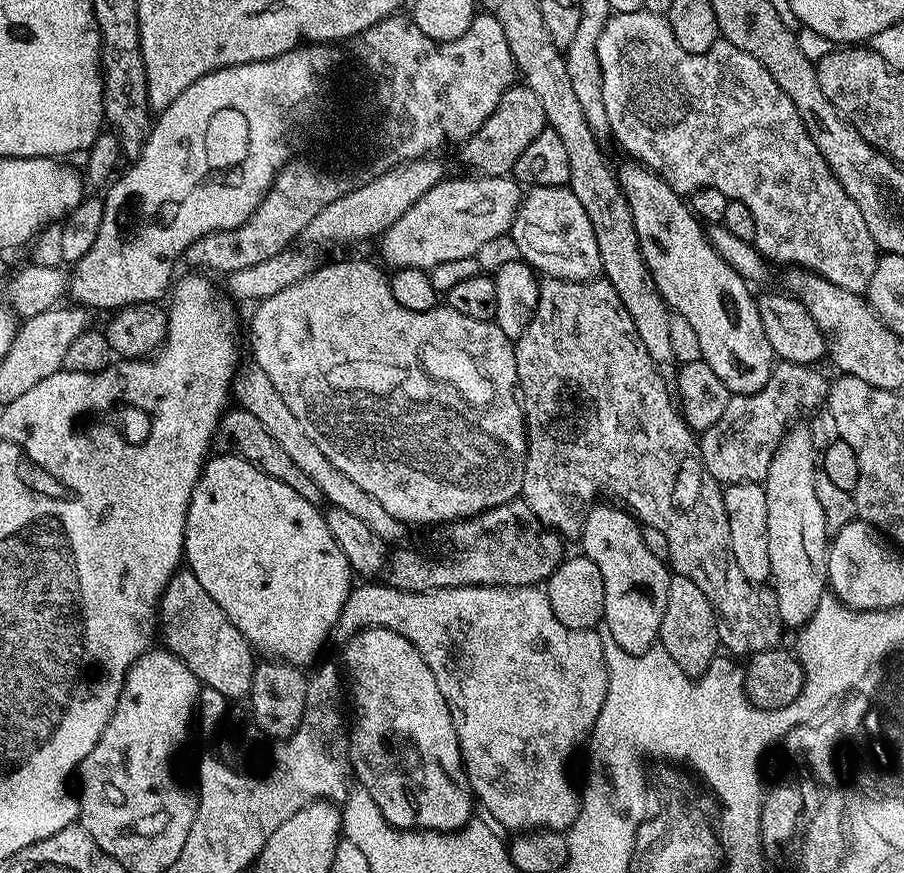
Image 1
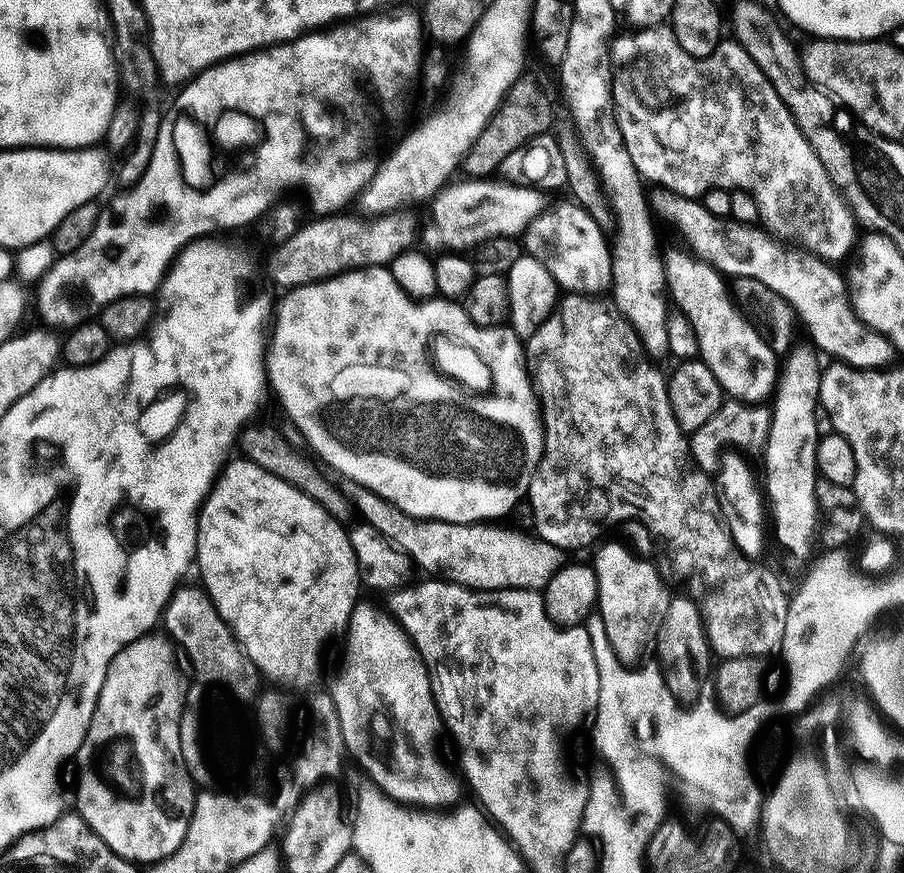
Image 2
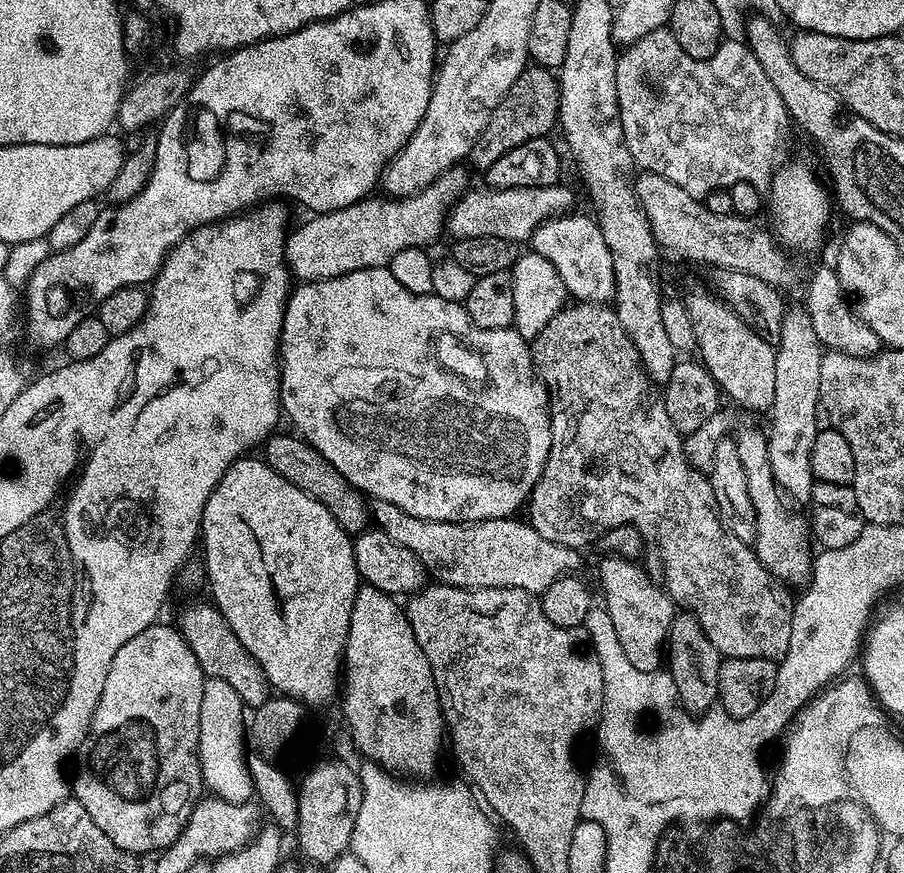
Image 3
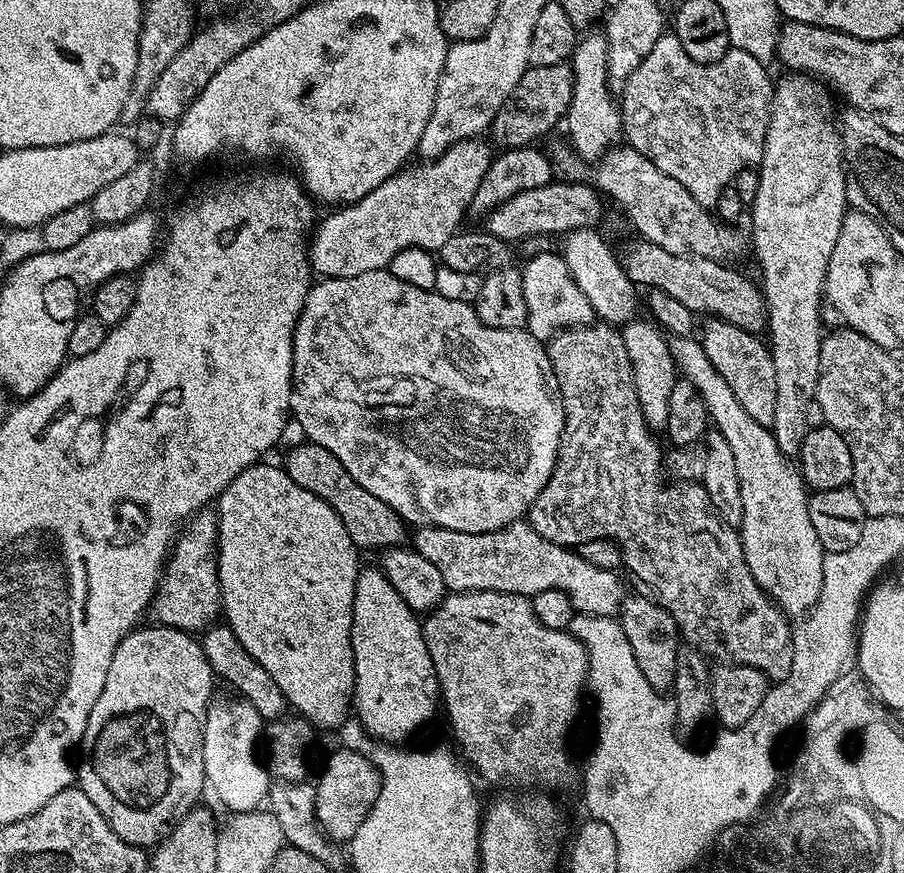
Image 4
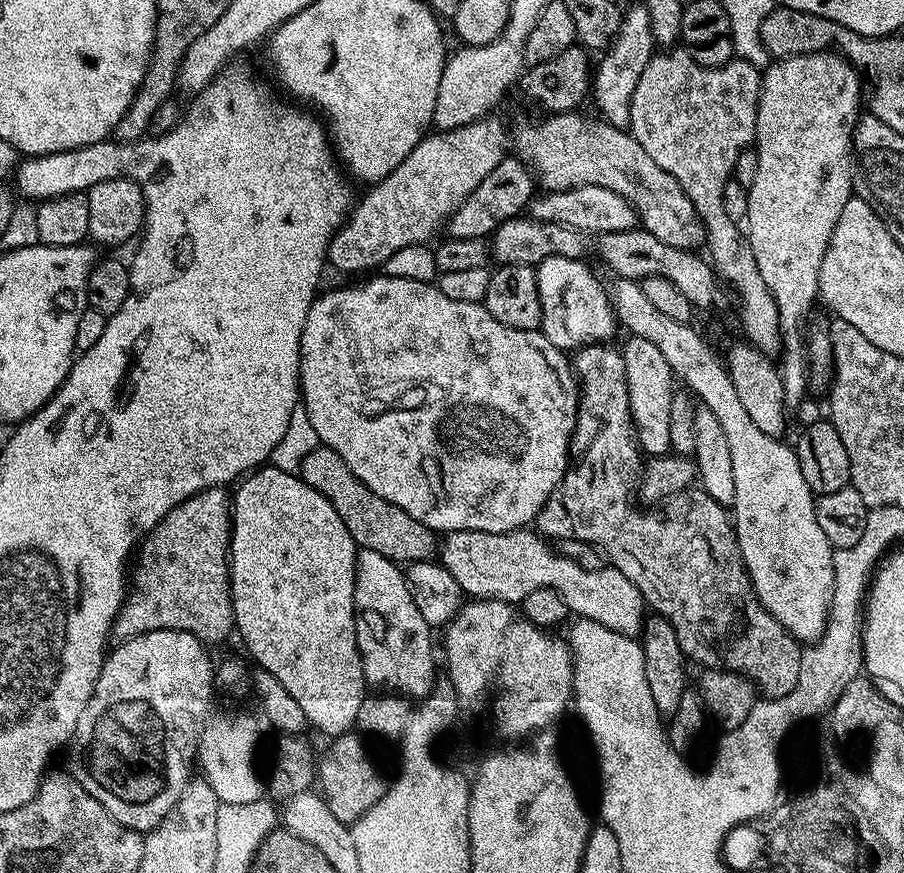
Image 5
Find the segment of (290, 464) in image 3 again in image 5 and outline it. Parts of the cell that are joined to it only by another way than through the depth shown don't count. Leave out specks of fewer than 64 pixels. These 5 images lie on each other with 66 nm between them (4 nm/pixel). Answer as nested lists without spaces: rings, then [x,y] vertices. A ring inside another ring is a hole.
[[[316,447],[303,458],[298,475],[305,480],[330,506],[334,506],[338,518],[350,530],[350,538],[354,538],[357,549],[378,550],[386,558],[395,560],[401,565],[416,564],[420,560],[432,560],[438,548],[438,536],[422,522],[410,518],[402,506],[394,506],[394,502],[386,502],[374,490],[370,490],[342,462],[340,455],[333,448]]]

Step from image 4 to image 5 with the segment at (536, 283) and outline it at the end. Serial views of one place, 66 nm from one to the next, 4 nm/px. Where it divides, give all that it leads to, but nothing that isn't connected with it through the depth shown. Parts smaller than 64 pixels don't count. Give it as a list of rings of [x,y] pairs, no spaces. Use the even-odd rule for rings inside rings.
[[[555,256],[535,265],[538,298],[542,302],[539,331],[554,346],[565,350],[579,350],[585,344],[611,341],[611,336],[618,332],[618,321],[612,309],[609,289],[600,285],[599,278],[584,263],[583,259],[571,260]]]

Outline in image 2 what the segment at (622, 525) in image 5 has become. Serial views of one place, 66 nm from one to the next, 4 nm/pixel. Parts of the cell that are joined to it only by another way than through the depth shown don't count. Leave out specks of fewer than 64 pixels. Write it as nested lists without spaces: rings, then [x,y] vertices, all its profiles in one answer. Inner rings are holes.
[[[564,294],[557,299],[556,306],[553,308],[547,318],[542,322],[542,326],[538,326],[538,330],[534,330],[534,334],[527,337],[526,340],[526,359],[528,362],[528,371],[531,375],[533,385],[536,390],[536,395],[540,402],[540,407],[542,409],[542,419],[544,421],[544,456],[538,462],[536,467],[536,473],[534,478],[530,482],[528,487],[528,495],[526,497],[526,504],[532,507],[532,524],[534,527],[535,535],[539,536],[540,539],[550,542],[554,546],[565,550],[571,550],[571,548],[584,548],[587,544],[595,545],[597,543],[596,535],[600,532],[600,524],[604,524],[607,520],[618,520],[618,522],[625,522],[628,520],[641,520],[652,531],[657,541],[662,542],[664,540],[664,548],[668,551],[668,560],[672,563],[672,568],[676,571],[676,576],[680,580],[684,580],[684,584],[688,589],[686,589],[687,595],[691,599],[696,601],[696,605],[699,606],[701,614],[704,616],[704,628],[708,631],[708,640],[712,643],[713,653],[720,658],[731,658],[734,656],[758,656],[761,658],[768,658],[771,652],[774,654],[779,653],[783,646],[783,639],[786,635],[786,622],[787,622],[787,612],[788,605],[790,601],[790,592],[784,589],[784,584],[771,572],[768,568],[759,568],[761,565],[755,560],[749,560],[748,557],[741,554],[738,550],[738,546],[734,546],[734,538],[730,538],[728,533],[728,527],[724,525],[724,519],[720,517],[720,497],[716,495],[716,485],[714,483],[713,477],[709,473],[703,472],[701,468],[697,468],[695,462],[692,460],[692,451],[688,448],[689,437],[684,431],[678,426],[678,418],[674,418],[674,410],[670,410],[670,398],[668,397],[668,382],[665,373],[660,373],[658,369],[655,368],[653,361],[650,359],[647,352],[645,352],[642,342],[638,338],[636,331],[630,326],[630,322],[623,316],[622,313],[616,309],[615,303],[611,299],[605,298],[600,294]]]

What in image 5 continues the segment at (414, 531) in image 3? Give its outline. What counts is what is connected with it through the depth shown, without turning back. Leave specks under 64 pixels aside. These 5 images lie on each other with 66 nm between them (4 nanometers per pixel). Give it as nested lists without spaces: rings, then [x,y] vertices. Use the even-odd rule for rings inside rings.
[[[515,528],[512,532],[450,532],[439,541],[438,560],[458,582],[461,593],[468,598],[481,600],[504,600],[507,604],[519,605],[526,594],[535,588],[554,590],[566,602],[573,617],[593,620],[623,636],[633,638],[641,635],[646,619],[644,595],[617,568],[605,566],[596,570],[584,570],[577,561],[566,559],[545,537],[528,528]]]

